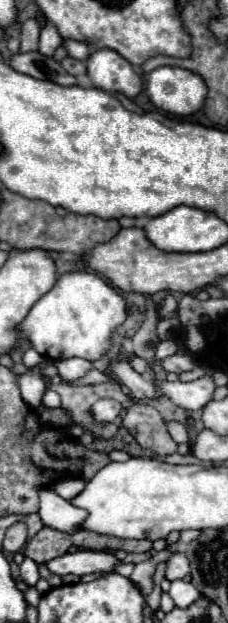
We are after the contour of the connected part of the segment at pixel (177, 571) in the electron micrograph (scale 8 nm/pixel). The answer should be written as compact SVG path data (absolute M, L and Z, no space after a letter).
M176 552L170 556L168 560L168 568L166 568L166 578L172 582L172 580L180 580L184 578L186 574L190 572L190 562L186 558L184 552Z

